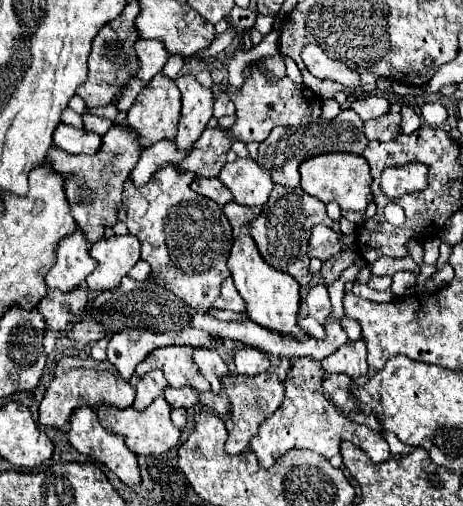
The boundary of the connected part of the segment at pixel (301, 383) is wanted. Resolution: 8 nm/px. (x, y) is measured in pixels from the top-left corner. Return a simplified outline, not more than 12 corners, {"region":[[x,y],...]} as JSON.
{"region":[[296,358],[280,408],[250,440],[262,468],[290,448],[326,458],[350,440],[390,458],[378,430],[346,418],[324,394],[322,368]]}

